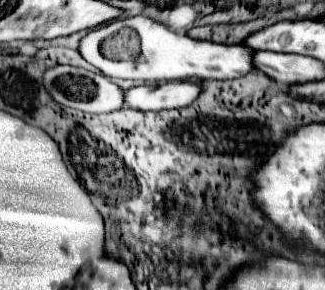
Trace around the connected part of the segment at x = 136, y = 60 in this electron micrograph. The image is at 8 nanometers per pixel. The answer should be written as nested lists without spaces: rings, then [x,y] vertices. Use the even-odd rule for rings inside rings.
[[[127,17],[127,19],[117,19],[115,23],[107,23],[103,27],[97,27],[91,31],[83,41],[81,41],[81,55],[95,65],[101,73],[107,77],[121,77],[121,79],[139,79],[139,81],[175,81],[175,79],[237,79],[255,69],[253,65],[253,55],[257,49],[249,45],[219,45],[211,41],[195,41],[185,33],[171,31],[169,27],[149,19],[149,17]],[[121,29],[135,29],[141,41],[139,55],[127,61],[117,61],[117,59],[107,59],[101,53],[101,45],[115,37]]]

